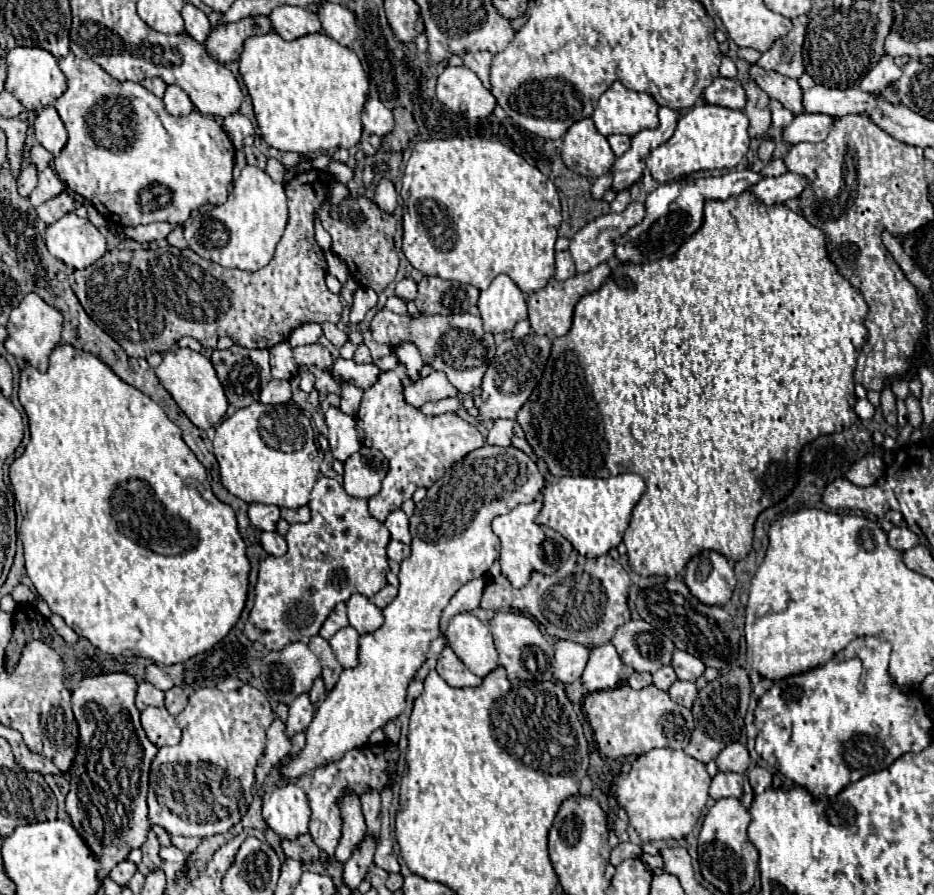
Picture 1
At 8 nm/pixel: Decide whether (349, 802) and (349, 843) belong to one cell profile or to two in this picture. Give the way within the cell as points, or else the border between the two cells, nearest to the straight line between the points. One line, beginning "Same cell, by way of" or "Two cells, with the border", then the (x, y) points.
Same cell, by way of (354, 824)

